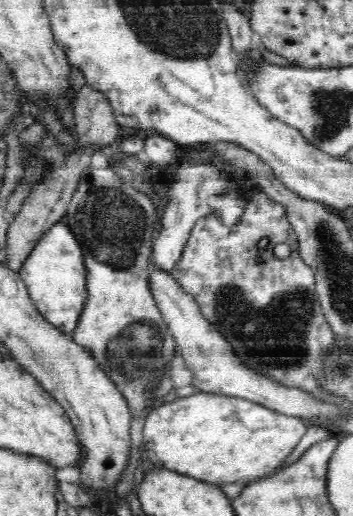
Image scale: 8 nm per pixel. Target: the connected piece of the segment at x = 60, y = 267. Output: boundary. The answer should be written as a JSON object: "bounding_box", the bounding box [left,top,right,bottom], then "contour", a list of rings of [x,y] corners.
{"bounding_box":[18,221,86,335],"contour":[[[64,221],[55,223],[41,236],[18,274],[39,313],[64,334],[73,335],[86,303],[86,271],[81,246]]]}

